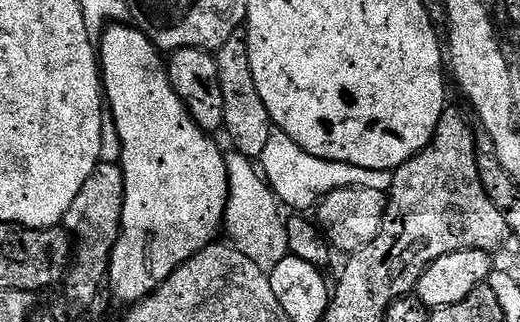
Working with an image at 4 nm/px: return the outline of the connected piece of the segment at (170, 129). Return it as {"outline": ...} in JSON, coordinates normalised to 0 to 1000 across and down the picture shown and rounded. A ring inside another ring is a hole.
{"outline":[[[213,75],[196,96],[192,109],[192,140],[185,165],[192,183],[192,239],[200,283],[200,317],[208,332],[208,363],[223,385],[223,410],[231,410],[231,460],[235,463],[235,543],[238,547],[238,658],[235,661],[235,717],[223,745],[223,770],[212,798],[212,845],[208,854],[208,901],[213,901],[231,935],[240,944],[273,938],[287,913],[300,907],[346,820],[354,820],[377,783],[385,783],[394,764],[406,761],[412,739],[429,711],[435,683],[435,637],[442,618],[442,537],[435,519],[435,478],[415,444],[410,441],[406,419],[387,398],[369,373],[369,360],[358,342],[356,323],[338,298],[338,286],[327,258],[327,220],[313,171],[296,146],[292,124],[277,112],[265,84],[256,75]]]}

